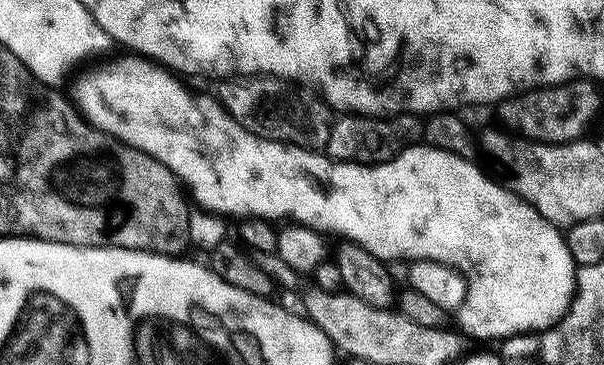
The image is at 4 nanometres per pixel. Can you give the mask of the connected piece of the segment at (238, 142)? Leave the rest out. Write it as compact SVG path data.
M143 58L129 59L133 60L125 60L122 64L117 64L114 68L107 69L106 72L97 72L94 76L89 76L79 83L75 103L80 108L81 115L89 123L94 124L96 128L109 132L117 140L123 141L124 144L143 150L147 154L151 154L151 158L163 162L163 166L167 166L167 170L171 170L177 175L177 179L187 189L188 195L194 201L197 199L201 203L198 205L204 211L220 214L225 218L230 218L229 216L260 218L270 222L285 220L290 216L291 219L285 221L290 220L298 225L305 225L307 228L324 233L334 232L335 235L341 236L337 238L344 238L346 241L363 246L372 256L378 256L380 260L386 262L392 262L392 260L405 260L404 262L434 260L435 262L449 264L452 268L461 271L467 282L467 294L465 295L465 301L461 303L459 309L461 317L458 318L458 325L456 325L466 337L474 336L477 340L500 342L507 336L520 336L522 332L540 332L542 328L549 328L552 324L558 324L564 318L575 291L575 265L565 245L562 229L556 228L554 224L544 220L526 200L519 199L516 194L510 192L504 184L498 182L492 175L489 175L490 177L484 176L464 155L457 155L453 151L430 147L425 142L418 142L413 147L399 153L394 160L389 160L386 164L345 164L342 160L333 160L321 150L300 148L294 144L284 144L278 140L263 140L260 136L248 132L243 126L239 126L239 122L232 120L225 108L222 107L220 100L212 95L209 95L209 97L204 96L201 92L188 92L180 84L182 81L174 73L159 66L154 66Z

